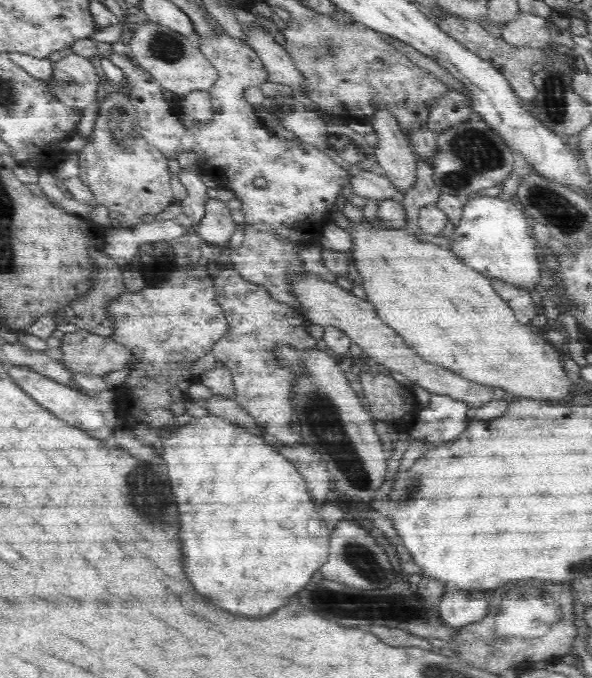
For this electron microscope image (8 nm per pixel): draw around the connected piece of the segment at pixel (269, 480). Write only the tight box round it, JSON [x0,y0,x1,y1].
[164,416,331,614]

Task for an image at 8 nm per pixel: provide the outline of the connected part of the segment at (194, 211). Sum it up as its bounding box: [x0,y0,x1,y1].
[179,170,208,222]

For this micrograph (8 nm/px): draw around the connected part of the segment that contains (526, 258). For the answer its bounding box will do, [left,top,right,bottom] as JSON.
[449,196,542,290]

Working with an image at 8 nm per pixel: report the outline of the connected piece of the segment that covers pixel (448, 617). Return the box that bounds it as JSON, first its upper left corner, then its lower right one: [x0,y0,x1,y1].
[437,590,486,629]

